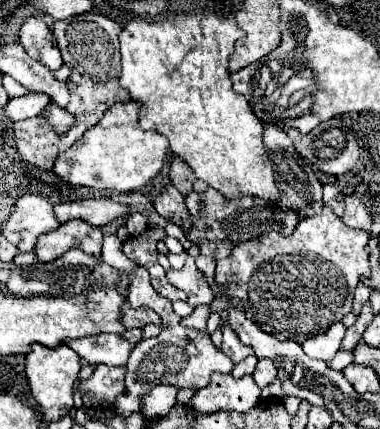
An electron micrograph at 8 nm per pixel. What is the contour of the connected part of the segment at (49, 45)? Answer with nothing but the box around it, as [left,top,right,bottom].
[19,18,63,70]

